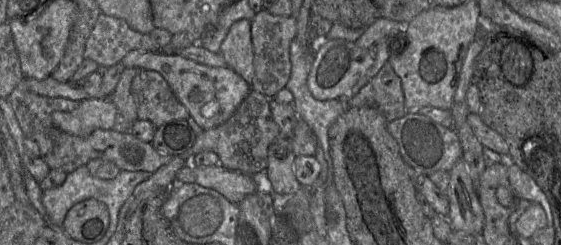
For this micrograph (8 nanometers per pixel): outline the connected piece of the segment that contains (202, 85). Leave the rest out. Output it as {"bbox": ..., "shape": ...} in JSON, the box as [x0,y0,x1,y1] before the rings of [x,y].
{"bbox":[121,50,252,130],"shape":[[[133,50],[123,57],[121,64],[124,68],[161,74],[190,117],[204,130],[226,122],[252,90],[251,85],[229,67],[206,66],[174,53]]]}

